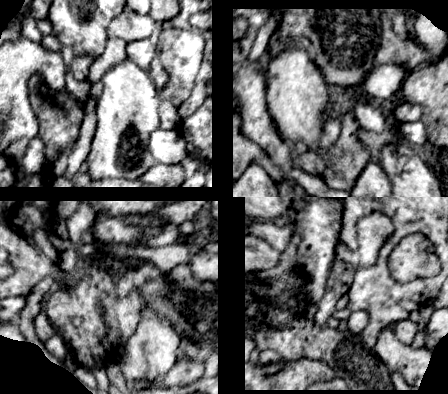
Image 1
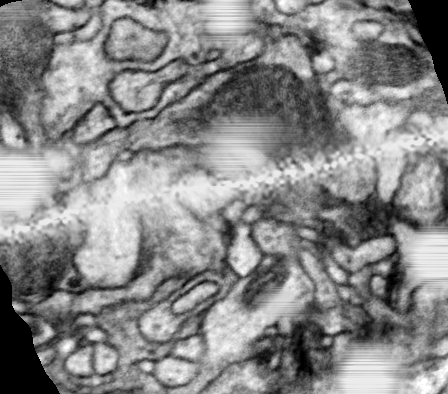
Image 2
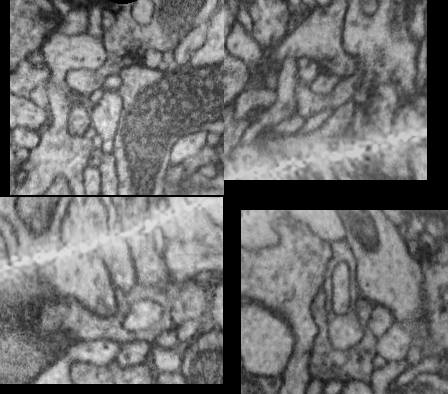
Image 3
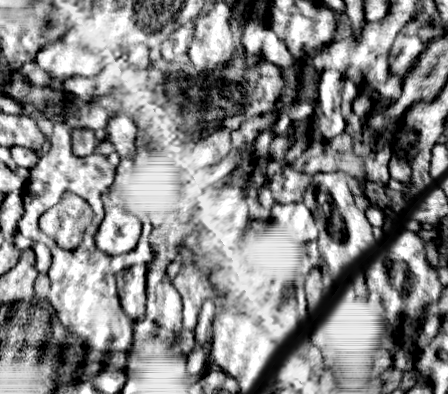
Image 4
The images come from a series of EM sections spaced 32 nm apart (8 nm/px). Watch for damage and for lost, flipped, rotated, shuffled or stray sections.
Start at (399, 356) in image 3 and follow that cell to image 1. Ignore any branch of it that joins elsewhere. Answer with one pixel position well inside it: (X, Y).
(132, 25)

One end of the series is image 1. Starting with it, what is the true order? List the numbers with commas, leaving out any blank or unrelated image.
1, 4, 2, 3

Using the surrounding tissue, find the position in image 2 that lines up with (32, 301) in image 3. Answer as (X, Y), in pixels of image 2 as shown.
(26, 54)

